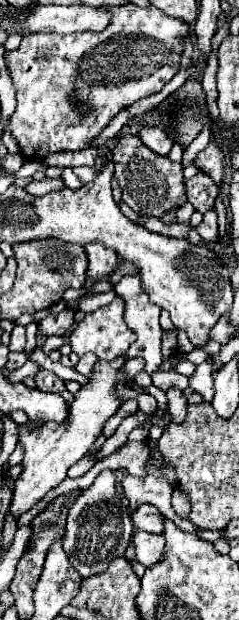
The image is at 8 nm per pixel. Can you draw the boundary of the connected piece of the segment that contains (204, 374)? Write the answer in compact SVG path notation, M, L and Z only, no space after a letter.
M211 356L209 360L205 360L198 365L193 376L189 378L189 386L191 386L205 402L211 402L211 400L213 400L213 364L214 358Z

